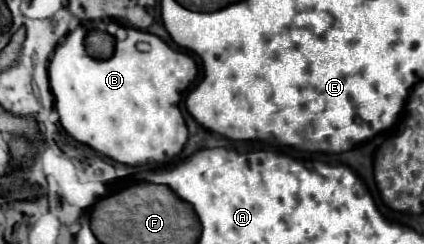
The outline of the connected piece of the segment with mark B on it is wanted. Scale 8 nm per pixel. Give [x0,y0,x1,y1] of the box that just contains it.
[48,25,196,165]

